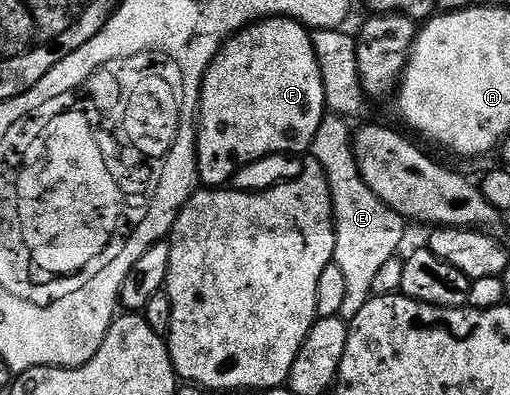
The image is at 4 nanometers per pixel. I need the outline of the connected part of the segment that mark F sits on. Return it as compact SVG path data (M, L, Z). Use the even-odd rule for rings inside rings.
M264 18L239 30L223 45L210 66L198 103L198 177L203 183L222 188L234 174L234 166L254 162L269 154L309 151L322 118L328 113L324 80L313 51L311 31L290 18Z

